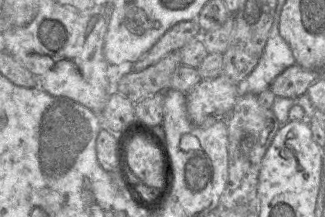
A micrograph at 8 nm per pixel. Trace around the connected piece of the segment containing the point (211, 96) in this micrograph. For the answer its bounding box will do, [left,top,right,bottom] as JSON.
[186,74,238,127]

